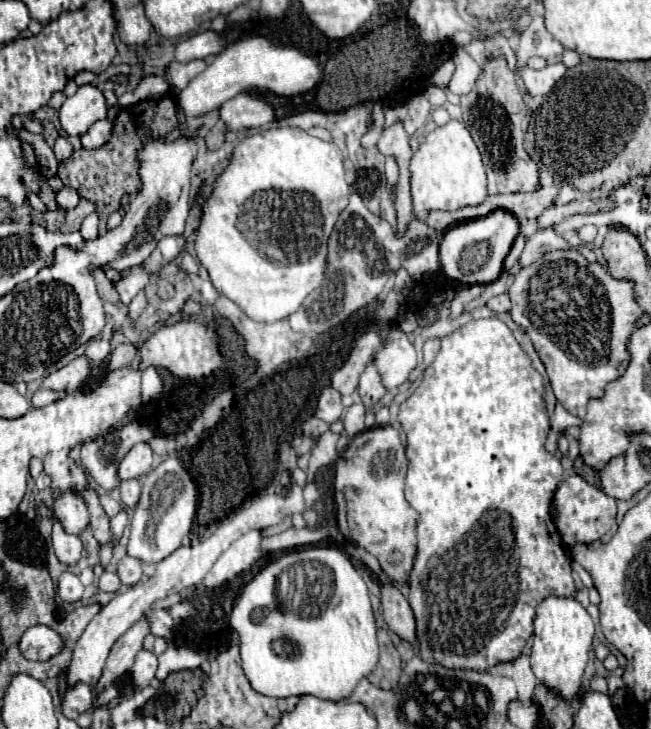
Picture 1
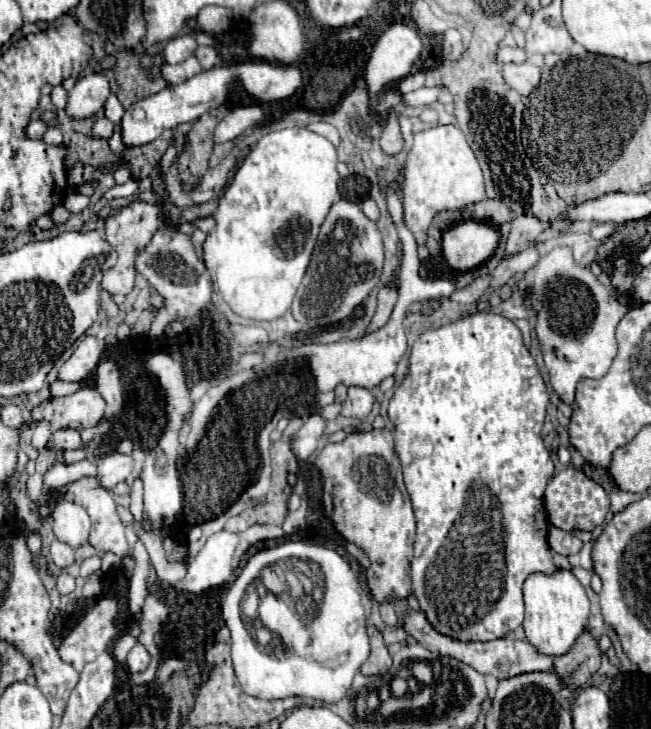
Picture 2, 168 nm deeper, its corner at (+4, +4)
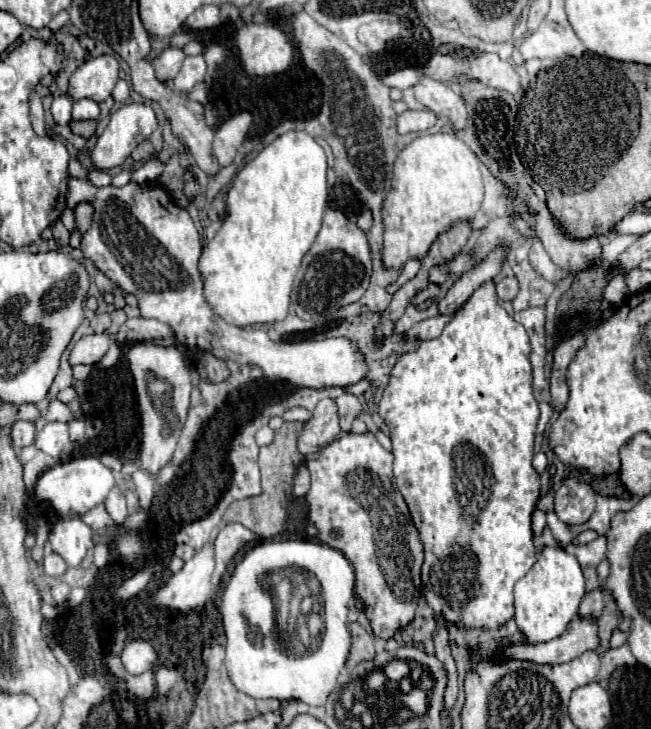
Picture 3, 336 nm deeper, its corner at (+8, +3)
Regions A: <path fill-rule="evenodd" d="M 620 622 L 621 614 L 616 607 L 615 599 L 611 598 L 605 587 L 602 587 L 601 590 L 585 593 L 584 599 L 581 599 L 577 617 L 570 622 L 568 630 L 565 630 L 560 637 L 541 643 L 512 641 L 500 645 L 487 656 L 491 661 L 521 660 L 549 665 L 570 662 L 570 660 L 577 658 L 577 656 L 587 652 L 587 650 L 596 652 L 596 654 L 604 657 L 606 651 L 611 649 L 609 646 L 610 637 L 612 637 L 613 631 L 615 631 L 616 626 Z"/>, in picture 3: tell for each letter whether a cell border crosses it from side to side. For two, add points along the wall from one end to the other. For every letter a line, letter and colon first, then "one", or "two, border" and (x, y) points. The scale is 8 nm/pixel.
A: two, border (577, 617), (588, 618), (595, 624), (598, 642), (592, 650)

